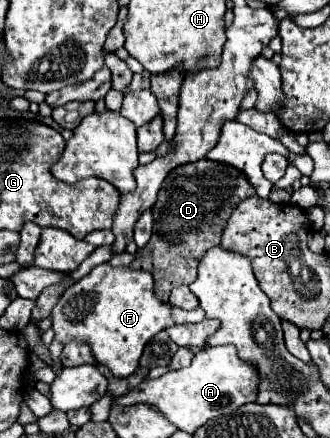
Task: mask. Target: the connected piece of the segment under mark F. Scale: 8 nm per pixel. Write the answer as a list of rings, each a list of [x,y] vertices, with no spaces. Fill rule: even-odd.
[[[108,263],[96,265],[86,277],[70,285],[60,297],[60,301],[56,303],[56,307],[52,309],[50,317],[52,317],[54,339],[58,339],[60,343],[70,343],[70,341],[86,343],[92,349],[94,359],[100,365],[108,367],[114,377],[132,375],[138,369],[138,361],[142,357],[146,343],[162,329],[168,329],[174,325],[170,317],[170,305],[154,297],[152,285],[154,285],[154,279],[148,271],[132,271],[130,267],[120,269],[120,267],[110,267]]]

